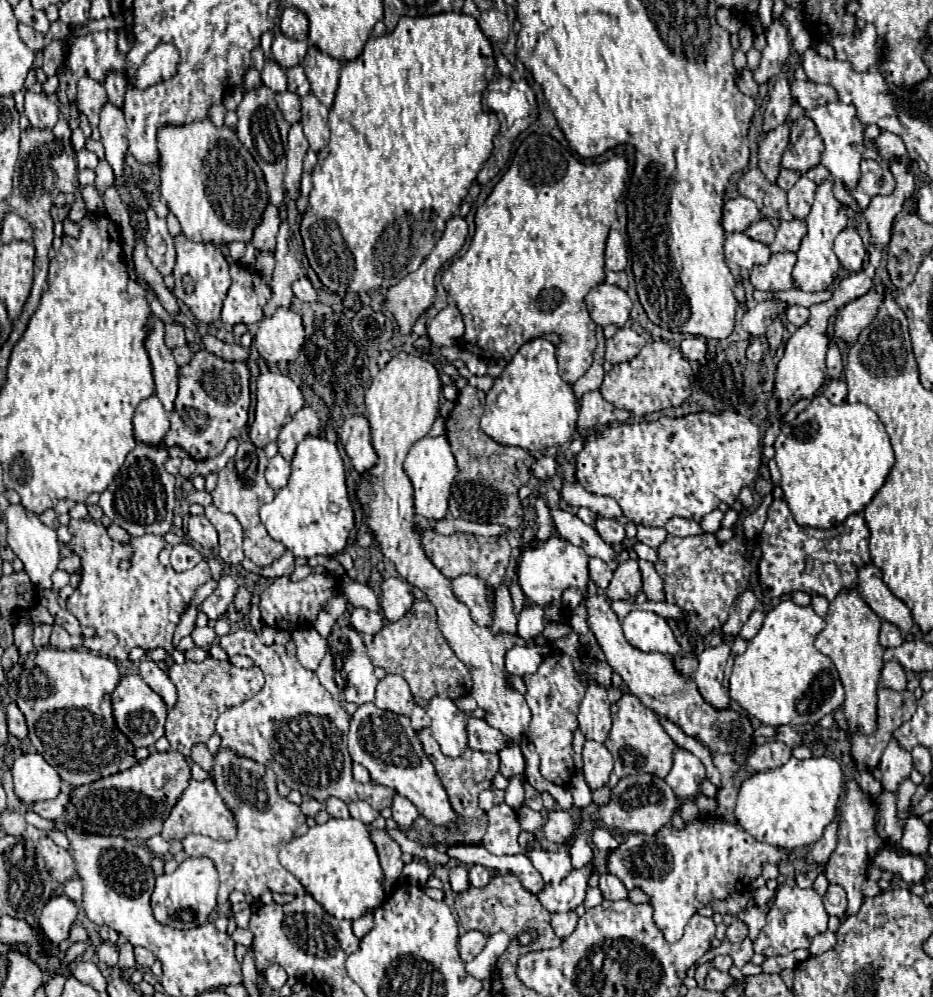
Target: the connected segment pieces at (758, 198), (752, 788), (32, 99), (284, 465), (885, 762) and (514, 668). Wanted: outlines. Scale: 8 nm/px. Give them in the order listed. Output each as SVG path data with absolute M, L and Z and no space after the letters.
M748 169L736 183L738 193L752 199L762 217L772 221L790 221L792 215L786 207L786 191L782 191L778 185L766 181L766 177L760 173L760 169Z
M832 757L796 759L776 769L760 771L746 777L738 789L734 817L738 825L756 841L798 849L816 843L822 837L824 827L836 819L836 803L842 791L842 771Z
M26 91L24 115L30 119L32 127L52 129L58 121L58 103L50 101L44 95L36 95L32 91Z
M274 455L268 461L268 467L266 467L266 481L268 481L268 485L274 491L278 491L278 489L282 489L288 483L288 477L290 477L290 463L284 461L282 455Z
M892 739L882 753L882 759L880 759L878 767L882 771L882 781L880 781L882 789L896 793L896 789L900 787L900 781L910 777L912 755L906 749L902 749L896 743L896 739Z
M514 645L506 653L506 671L508 675L520 675L524 677L526 673L536 673L540 661L546 657L548 647L540 645Z

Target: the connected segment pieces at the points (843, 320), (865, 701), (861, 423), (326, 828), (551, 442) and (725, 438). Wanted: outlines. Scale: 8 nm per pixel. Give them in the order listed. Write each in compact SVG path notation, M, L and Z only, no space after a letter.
M868 291L866 295L840 307L834 321L834 335L846 343L854 343L860 331L876 317L880 303L882 295L878 291Z
M842 589L836 599L830 603L826 627L818 633L814 645L820 653L828 655L838 669L840 681L846 691L844 713L850 723L848 735L852 733L874 733L876 731L876 691L878 691L878 677L884 665L882 653L884 647L878 643L880 633L880 617L862 601L856 589Z
M824 395L814 397L812 405L806 411L802 411L794 421L784 423L780 435L776 437L774 449L774 459L782 475L780 487L796 523L818 529L832 529L840 525L848 515L860 513L880 491L894 465L894 451L890 439L876 413L862 403L832 405Z
M352 817L330 819L324 825L310 827L306 835L292 839L280 849L280 863L336 919L354 921L384 901L384 873L376 847L366 825Z
M544 337L524 343L486 393L482 431L502 445L542 451L570 441L576 433L578 399L558 373L556 347Z
M702 411L702 413L684 415L684 417L660 417L660 419L650 421L650 423L612 423L602 433L590 433L590 435L586 435L584 447L576 455L576 479L578 479L578 483L586 491L596 493L596 495L608 495L608 497L612 497L620 505L624 517L630 519L630 521L634 521L636 525L664 527L666 521L672 519L672 517L684 517L684 519L700 521L706 513L714 511L720 503L732 505L736 501L740 489L746 487L746 485L750 485L754 481L754 477L758 477L760 457L762 457L762 445L758 443L758 425L754 425L748 417L744 417L740 413L720 413L720 415L714 415L714 413Z

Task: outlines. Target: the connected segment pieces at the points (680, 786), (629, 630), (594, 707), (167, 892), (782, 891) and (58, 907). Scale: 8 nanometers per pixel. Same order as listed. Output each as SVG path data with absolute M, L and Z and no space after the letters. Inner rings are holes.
M678 747L674 753L674 765L666 775L666 783L672 787L674 795L682 801L696 799L704 777L706 777L706 769L702 761L690 751Z
M634 609L622 619L622 629L628 643L640 651L658 651L672 657L688 655L676 641L668 621L656 613Z
M590 683L586 689L586 695L580 703L578 713L580 731L586 735L586 739L594 739L604 743L610 731L610 701L606 695L606 687L598 683Z
M188 857L184 859L174 873L164 873L156 879L156 887L152 893L154 915L160 923L176 927L176 929L192 929L208 921L208 915L216 907L216 891L218 891L218 873L208 857Z
M780 885L766 915L766 925L762 927L758 939L754 941L754 951L766 957L788 955L796 949L808 949L814 935L824 933L828 927L828 913L824 909L822 897L814 889L800 889L796 885Z
M66 895L52 897L46 903L46 907L42 909L40 919L38 919L42 935L52 945L62 943L64 939L68 939L68 931L70 931L72 923L76 921L76 915L78 915L78 909Z

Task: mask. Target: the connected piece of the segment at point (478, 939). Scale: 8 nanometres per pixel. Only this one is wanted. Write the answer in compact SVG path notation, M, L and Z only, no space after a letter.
M466 931L460 935L458 951L464 961L472 961L486 945L486 937L480 931Z

